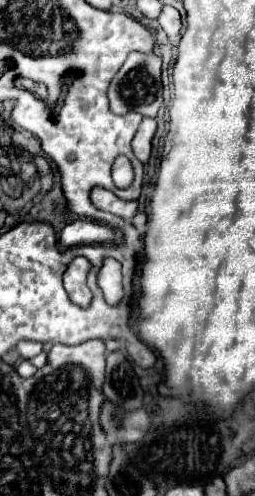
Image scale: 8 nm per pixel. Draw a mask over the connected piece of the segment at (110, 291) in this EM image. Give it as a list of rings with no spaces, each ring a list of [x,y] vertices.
[[[107,257],[100,270],[98,285],[102,289],[105,300],[111,305],[120,305],[124,297],[124,285],[121,264]]]

